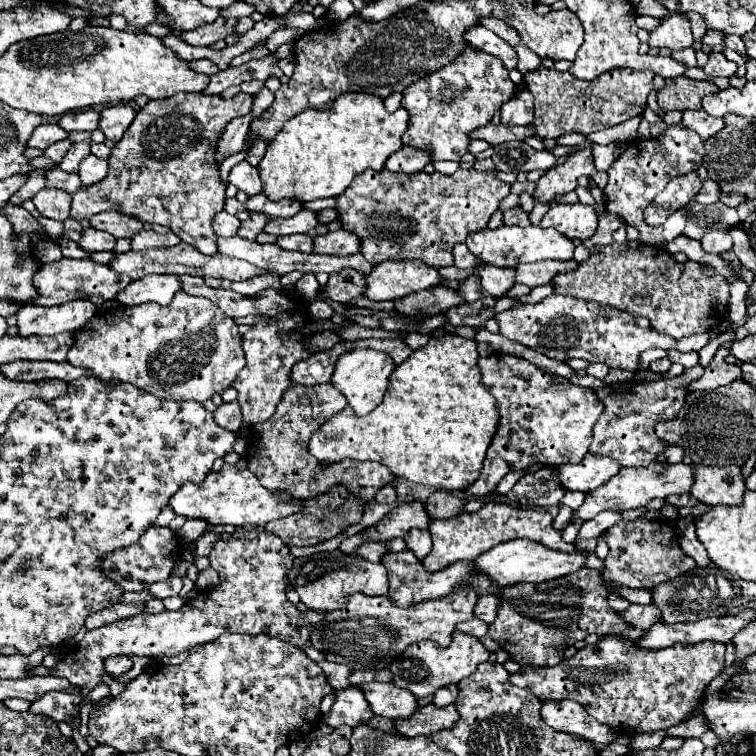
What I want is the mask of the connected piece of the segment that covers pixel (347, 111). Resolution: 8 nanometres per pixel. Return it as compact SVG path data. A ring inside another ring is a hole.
M342 94L328 110L306 108L290 118L278 136L268 144L260 160L264 194L270 200L296 198L300 202L318 198L336 198L364 170L382 170L390 154L402 148L402 134L408 128L408 110L388 112L384 100L374 94Z

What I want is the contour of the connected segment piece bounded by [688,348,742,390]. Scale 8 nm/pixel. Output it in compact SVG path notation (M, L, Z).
M718 348L718 352L714 354L712 362L706 366L700 380L692 382L692 386L688 390L712 390L716 386L726 386L726 384L742 378L740 366L726 362L728 356L730 356L728 348Z

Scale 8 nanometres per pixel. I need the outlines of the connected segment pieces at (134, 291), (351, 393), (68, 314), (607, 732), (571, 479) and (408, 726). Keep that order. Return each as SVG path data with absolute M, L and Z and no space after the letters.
M150 274L140 278L140 282L130 282L126 290L116 296L116 300L124 306L138 306L144 302L158 302L162 306L168 306L168 302L174 298L178 290L180 290L178 276Z
M350 350L350 352L346 352L346 354L342 354L338 358L330 384L346 396L348 406L356 412L356 416L366 416L368 412L374 410L376 404L382 402L382 396L384 396L384 392L388 388L388 378L390 378L394 368L396 366L394 366L392 358L388 354L384 354L384 352Z
M66 302L60 306L36 306L22 304L18 310L18 328L20 336L42 336L42 334L60 334L70 330L80 330L84 322L96 316L96 306L92 302Z
M572 700L544 702L542 718L550 728L554 728L558 732L580 736L580 738L586 738L596 744L598 742L610 744L616 738L614 730L610 730L608 726L604 726L602 722L592 718L578 702L572 702Z
M586 454L580 464L564 464L558 466L558 480L566 490L592 492L600 484L608 482L608 478L616 476L620 470L618 462L612 458L600 458L598 454Z
M428 704L428 706L418 708L412 718L394 720L394 724L400 730L400 734L404 734L406 738L414 738L420 734L432 736L440 730L450 730L452 726L456 726L458 720L460 720L460 714L454 704L446 708L436 708L434 704Z

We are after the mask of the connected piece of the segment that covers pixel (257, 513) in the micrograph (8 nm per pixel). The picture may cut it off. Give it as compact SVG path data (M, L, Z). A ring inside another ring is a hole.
M224 464L220 472L210 472L208 478L202 484L186 482L180 486L180 490L170 498L170 506L176 514L182 514L186 518L204 518L210 524L252 524L252 526L266 526L272 520L286 518L290 514L296 514L300 510L300 502L280 502L272 492L268 492L264 486L260 486L258 478L246 468L240 470L232 464Z

